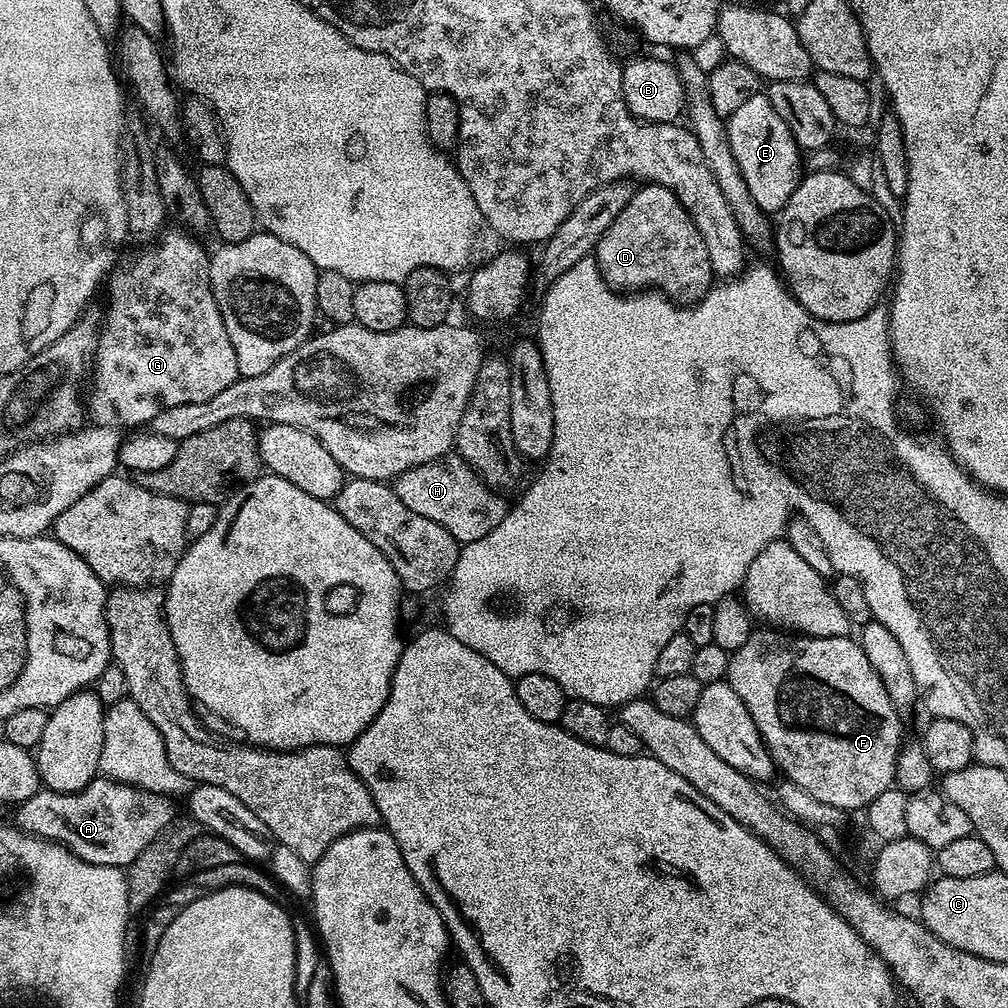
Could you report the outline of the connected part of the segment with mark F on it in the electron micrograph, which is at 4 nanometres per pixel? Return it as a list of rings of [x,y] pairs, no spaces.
[[[754,630],[743,646],[728,658],[728,685],[742,698],[758,734],[764,739],[776,762],[777,769],[802,790],[814,794],[818,802],[847,810],[867,809],[878,794],[893,787],[896,779],[896,764],[900,761],[900,750],[906,743],[904,724],[900,721],[901,709],[892,705],[882,678],[874,674],[870,658],[860,649],[855,639],[818,638],[789,634],[784,630]]]

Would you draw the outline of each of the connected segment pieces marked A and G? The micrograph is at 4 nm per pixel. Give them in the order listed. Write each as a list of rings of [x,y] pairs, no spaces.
[[[100,774],[90,781],[81,792],[55,792],[49,788],[41,787],[30,798],[26,798],[15,809],[15,827],[32,836],[40,836],[43,840],[52,840],[55,844],[62,844],[70,849],[75,856],[91,864],[114,866],[121,870],[127,869],[129,864],[154,842],[160,832],[164,832],[173,820],[177,819],[178,812],[173,797],[161,796],[158,792],[147,792],[141,788],[131,788],[117,780],[110,780]]]
[[[165,230],[157,239],[137,247],[135,249],[137,252],[133,256],[126,257],[124,261],[121,259],[107,277],[108,309],[102,312],[100,341],[96,347],[94,371],[90,376],[90,391],[86,396],[86,412],[95,427],[117,430],[139,429],[141,426],[147,425],[154,418],[154,414],[158,414],[163,408],[182,406],[186,402],[206,402],[206,398],[214,398],[214,394],[226,390],[226,386],[230,386],[241,377],[238,370],[238,357],[234,354],[234,342],[230,342],[230,334],[226,334],[226,322],[222,322],[218,302],[214,302],[214,294],[208,281],[209,253],[207,251],[204,253],[204,248],[196,241],[199,239],[195,235],[184,230],[175,231]]]

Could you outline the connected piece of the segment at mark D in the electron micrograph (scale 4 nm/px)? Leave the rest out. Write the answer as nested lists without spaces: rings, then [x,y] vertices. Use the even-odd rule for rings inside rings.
[[[648,182],[635,189],[630,202],[626,203],[626,208],[610,223],[610,228],[602,234],[601,240],[596,244],[594,259],[600,267],[600,273],[604,275],[604,281],[611,288],[655,290],[663,292],[669,300],[677,304],[696,303],[714,284],[710,258],[706,254],[706,242],[702,242],[698,226],[694,226],[680,199],[661,184]]]

